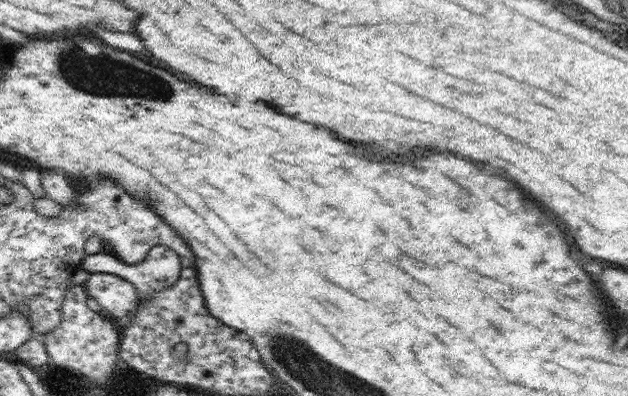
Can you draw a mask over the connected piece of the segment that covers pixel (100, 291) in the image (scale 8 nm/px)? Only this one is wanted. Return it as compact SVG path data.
M91 273L83 287L87 295L93 297L103 307L103 313L115 323L125 325L135 317L139 293L123 277L111 273Z

